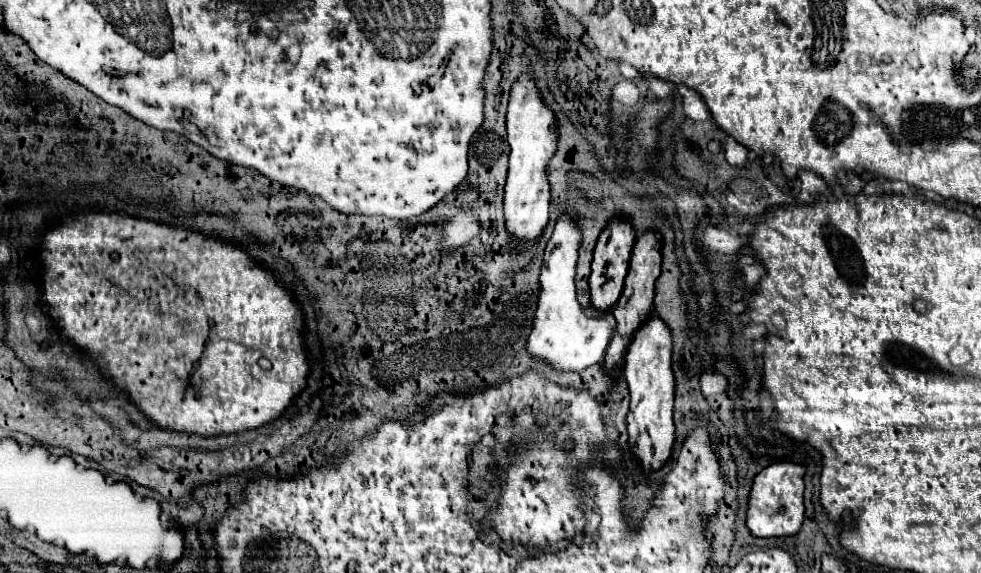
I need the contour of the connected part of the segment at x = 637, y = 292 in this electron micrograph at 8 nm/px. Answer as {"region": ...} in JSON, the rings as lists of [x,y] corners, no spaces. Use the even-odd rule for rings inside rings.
{"region":[[[648,230],[644,234],[638,236],[634,248],[632,248],[632,256],[630,256],[630,266],[628,266],[628,276],[624,280],[624,290],[622,296],[616,302],[614,308],[614,318],[618,322],[616,326],[616,334],[614,340],[610,342],[608,350],[606,350],[606,370],[616,376],[616,368],[618,364],[622,364],[622,358],[626,354],[626,344],[630,344],[630,338],[634,334],[634,328],[640,328],[646,318],[652,312],[652,298],[654,298],[654,282],[660,276],[660,264],[662,264],[662,236],[654,230]]]}

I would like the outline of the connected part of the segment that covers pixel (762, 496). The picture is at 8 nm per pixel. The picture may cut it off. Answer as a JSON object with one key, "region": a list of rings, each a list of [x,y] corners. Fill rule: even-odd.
{"region":[[[774,462],[764,468],[752,486],[746,526],[754,536],[792,536],[800,530],[804,520],[804,472],[806,468],[792,462]]]}

